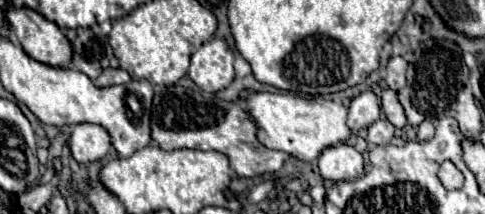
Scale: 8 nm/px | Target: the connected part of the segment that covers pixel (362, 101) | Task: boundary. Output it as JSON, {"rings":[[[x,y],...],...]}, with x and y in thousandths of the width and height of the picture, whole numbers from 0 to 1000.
{"rings":[[[765,421],[744,430],[720,486],[715,589],[720,589],[720,607],[728,626],[736,626],[744,598],[757,598],[773,561],[781,561],[781,533],[786,533],[786,477],[781,477],[781,458]]]}

